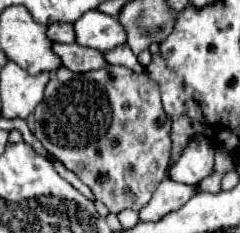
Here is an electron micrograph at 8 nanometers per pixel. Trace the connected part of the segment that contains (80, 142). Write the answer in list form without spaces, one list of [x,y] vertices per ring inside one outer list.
[[[106,65],[88,73],[72,73],[66,67],[56,69],[44,91],[44,101],[36,107],[36,139],[52,153],[66,169],[78,175],[78,179],[90,187],[94,197],[102,201],[110,213],[124,209],[142,209],[154,189],[168,175],[170,151],[172,151],[172,117],[164,113],[160,91],[156,81],[146,73],[134,73],[128,67]]]

